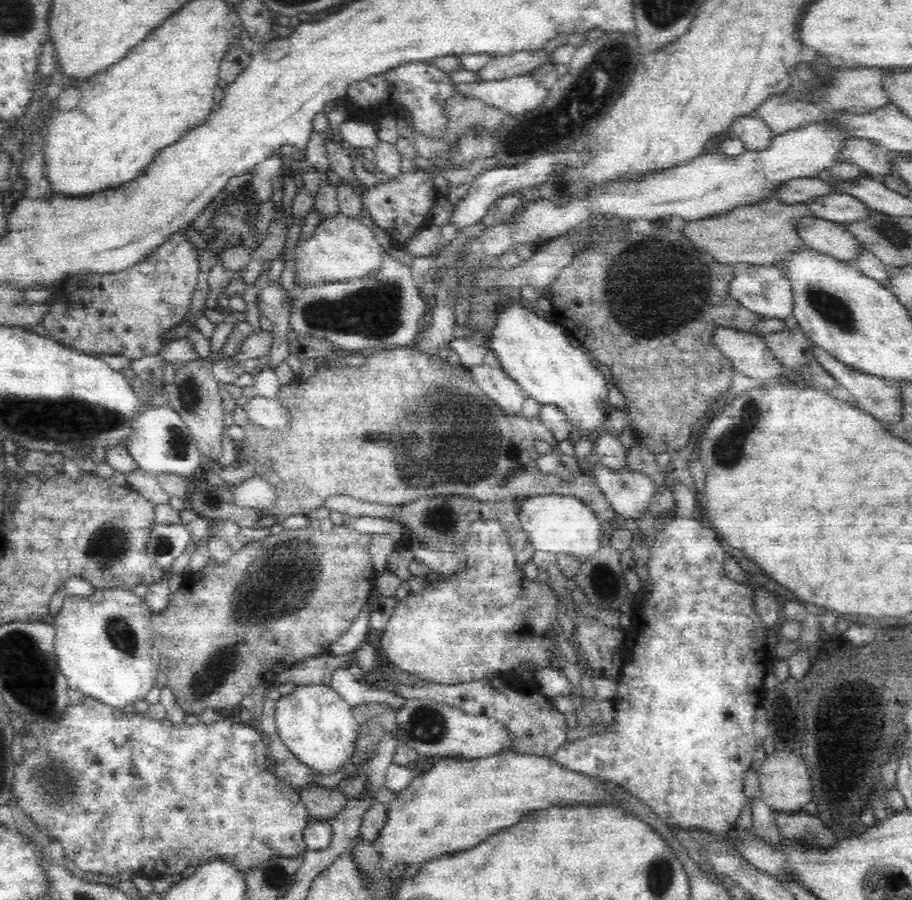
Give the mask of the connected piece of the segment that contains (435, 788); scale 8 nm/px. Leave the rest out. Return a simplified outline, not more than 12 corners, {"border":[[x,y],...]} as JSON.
{"border":[[553,755],[440,759],[387,803],[394,863],[468,850],[554,806],[646,820]]}

